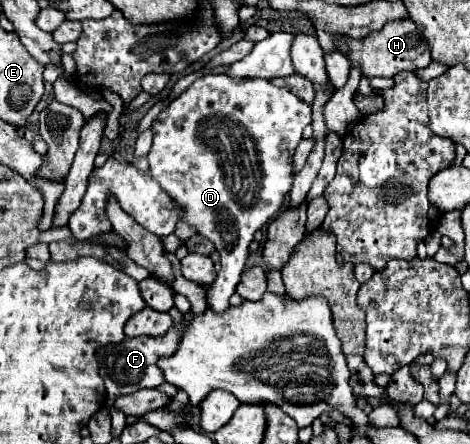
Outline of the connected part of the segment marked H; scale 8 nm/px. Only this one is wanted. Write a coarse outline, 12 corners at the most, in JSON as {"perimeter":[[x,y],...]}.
{"perimeter":[[411,19],[365,39],[337,35],[363,75],[395,77],[431,65]]}

